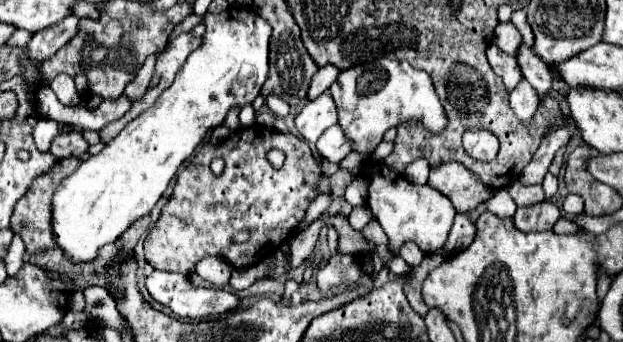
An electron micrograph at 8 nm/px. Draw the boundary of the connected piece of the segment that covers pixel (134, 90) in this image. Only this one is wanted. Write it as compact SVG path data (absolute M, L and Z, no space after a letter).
M158 54L152 56L152 58L146 58L146 62L144 62L144 66L140 68L140 72L136 74L136 78L126 86L124 96L128 96L128 100L130 100L132 104L146 94L146 90L148 90L148 86L150 86L150 80L152 80L152 74L154 74L156 58L158 58Z

